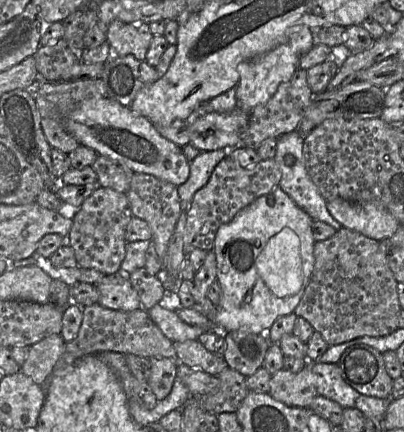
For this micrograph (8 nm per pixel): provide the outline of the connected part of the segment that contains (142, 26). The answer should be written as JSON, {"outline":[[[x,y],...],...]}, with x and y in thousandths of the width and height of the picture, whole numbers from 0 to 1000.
{"outline":[[[280,46],[265,63],[262,97],[282,130],[329,127],[359,139],[381,81],[364,53],[312,53]]]}

